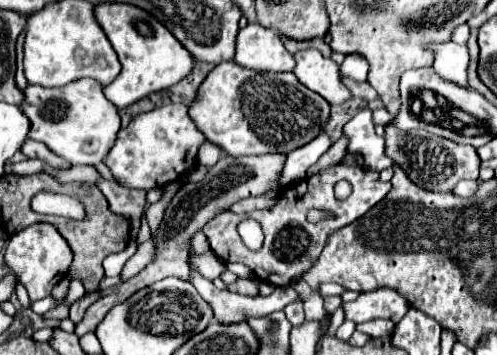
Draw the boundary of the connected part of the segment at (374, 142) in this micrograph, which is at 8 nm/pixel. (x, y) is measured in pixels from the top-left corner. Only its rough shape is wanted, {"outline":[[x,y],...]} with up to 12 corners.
{"outline":[[358,111],[346,125],[348,153],[364,157],[366,167],[384,171],[384,137],[374,133],[372,111]]}

